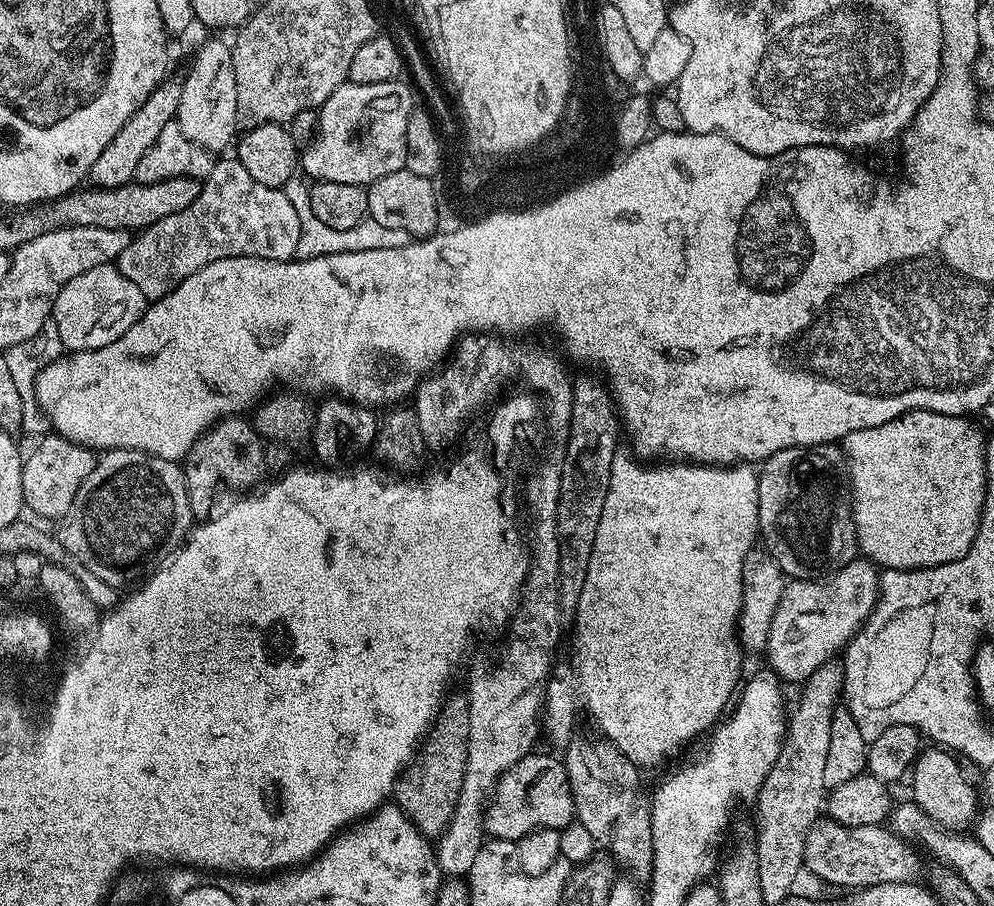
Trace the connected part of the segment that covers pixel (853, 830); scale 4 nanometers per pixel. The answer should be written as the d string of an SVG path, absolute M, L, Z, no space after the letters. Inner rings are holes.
M821 818L812 826L804 847L805 861L812 872L828 884L841 884L841 889L875 890L886 882L913 882L920 872L920 860L909 845L891 827L876 825L842 825L831 818Z

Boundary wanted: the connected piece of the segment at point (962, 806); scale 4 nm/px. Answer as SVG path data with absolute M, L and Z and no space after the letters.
M940 746L921 751L910 772L912 778L911 799L924 811L924 815L949 832L963 833L971 829L978 820L976 810L976 788L968 781L966 773L960 769L957 757Z

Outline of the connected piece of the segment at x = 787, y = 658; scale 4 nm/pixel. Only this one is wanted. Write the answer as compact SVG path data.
M857 558L850 561L844 568L839 568L836 572L833 572L831 576L827 578L821 578L819 580L792 580L785 583L784 593L782 598L778 602L778 610L774 610L774 622L770 622L770 634L768 635L768 647L766 649L767 667L771 668L776 673L777 677L781 681L799 685L801 682L810 678L810 674L814 674L814 670L818 670L818 666L828 663L837 655L836 651L847 649L849 640L860 631L860 625L867 620L868 615L872 613L872 607L876 604L876 598L880 594L880 578L878 575L877 565L873 564L871 560L867 558Z

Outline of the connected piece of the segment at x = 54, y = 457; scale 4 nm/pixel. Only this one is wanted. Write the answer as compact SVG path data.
M49 434L32 453L23 457L22 494L27 511L41 516L44 520L63 521L65 514L74 502L74 494L82 486L82 482L94 470L97 453L91 448L83 448L74 444L64 436Z

